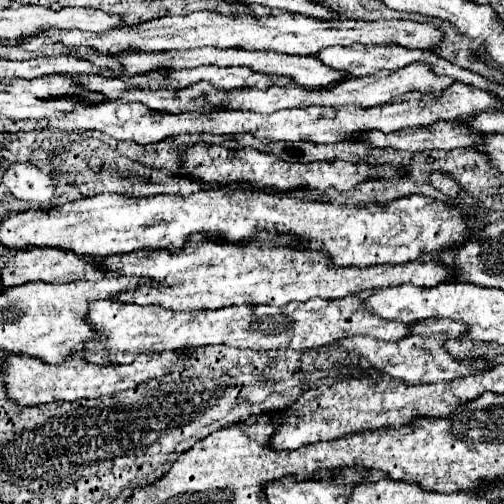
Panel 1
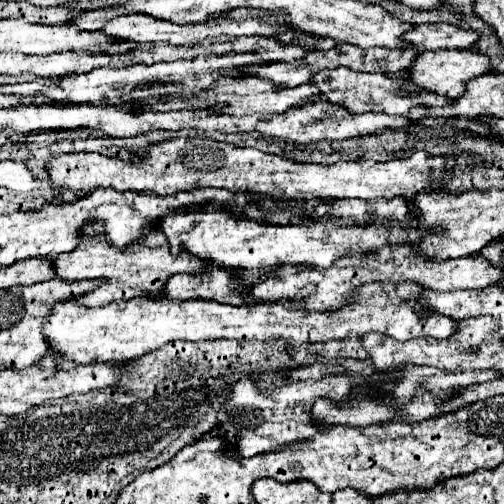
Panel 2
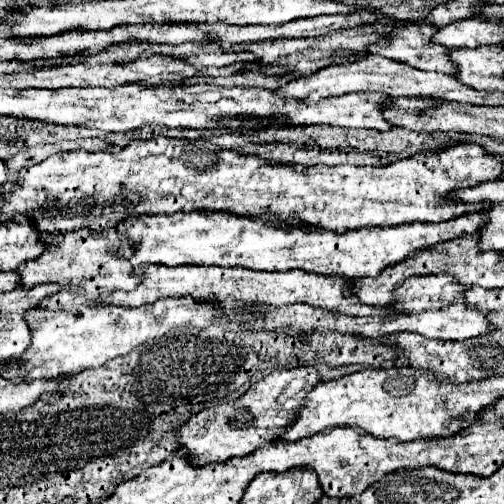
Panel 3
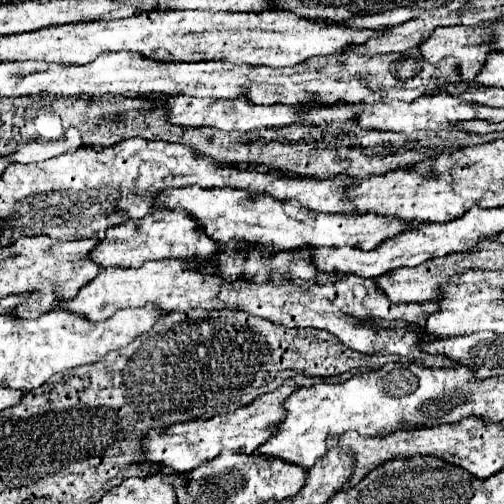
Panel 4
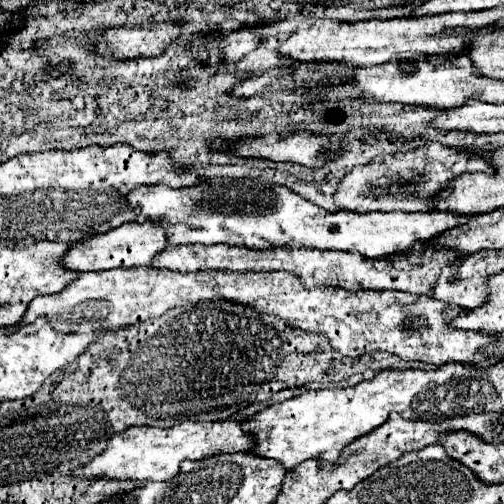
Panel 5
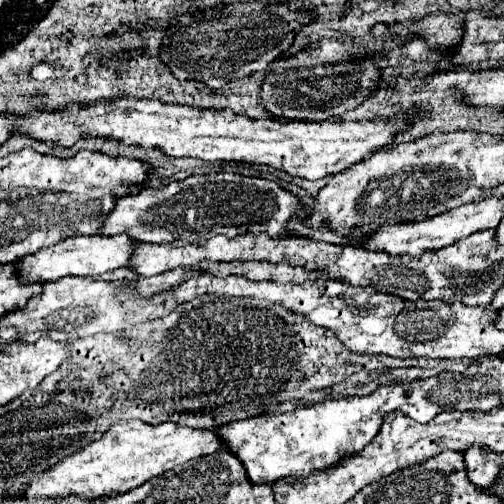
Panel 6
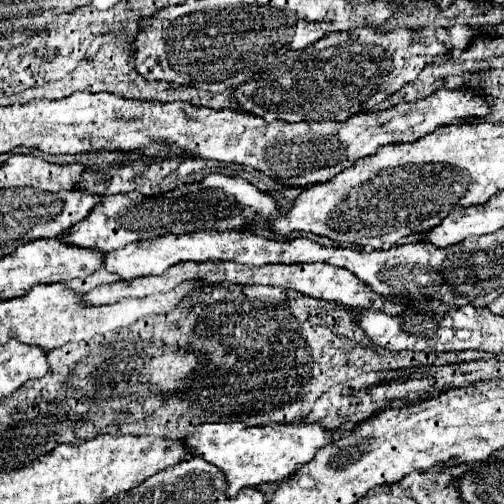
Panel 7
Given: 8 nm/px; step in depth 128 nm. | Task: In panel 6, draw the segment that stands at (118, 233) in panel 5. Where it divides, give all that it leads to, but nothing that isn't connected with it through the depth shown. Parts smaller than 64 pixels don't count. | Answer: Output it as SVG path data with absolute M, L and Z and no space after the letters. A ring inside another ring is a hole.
M116 234L116 236L74 236L68 238L60 244L54 244L52 248L42 248L40 252L34 252L32 256L24 256L18 260L18 268L20 274L26 280L32 282L56 282L62 276L100 276L108 270L116 270L128 264L130 256L134 254L138 242L134 242L130 236L126 234Z

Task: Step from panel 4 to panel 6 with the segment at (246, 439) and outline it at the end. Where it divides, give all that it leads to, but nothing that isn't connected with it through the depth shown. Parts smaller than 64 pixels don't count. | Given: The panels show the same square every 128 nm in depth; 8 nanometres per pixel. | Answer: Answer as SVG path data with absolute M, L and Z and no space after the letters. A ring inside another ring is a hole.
M126 420L110 426L110 430L100 438L88 444L84 450L64 458L48 472L36 474L28 482L26 498L66 498L68 494L78 494L84 498L98 498L108 494L128 492L146 480L160 476L186 460L206 456L224 448L224 440L216 430L196 430L190 426L180 426L164 422L158 426L146 424L142 420Z

